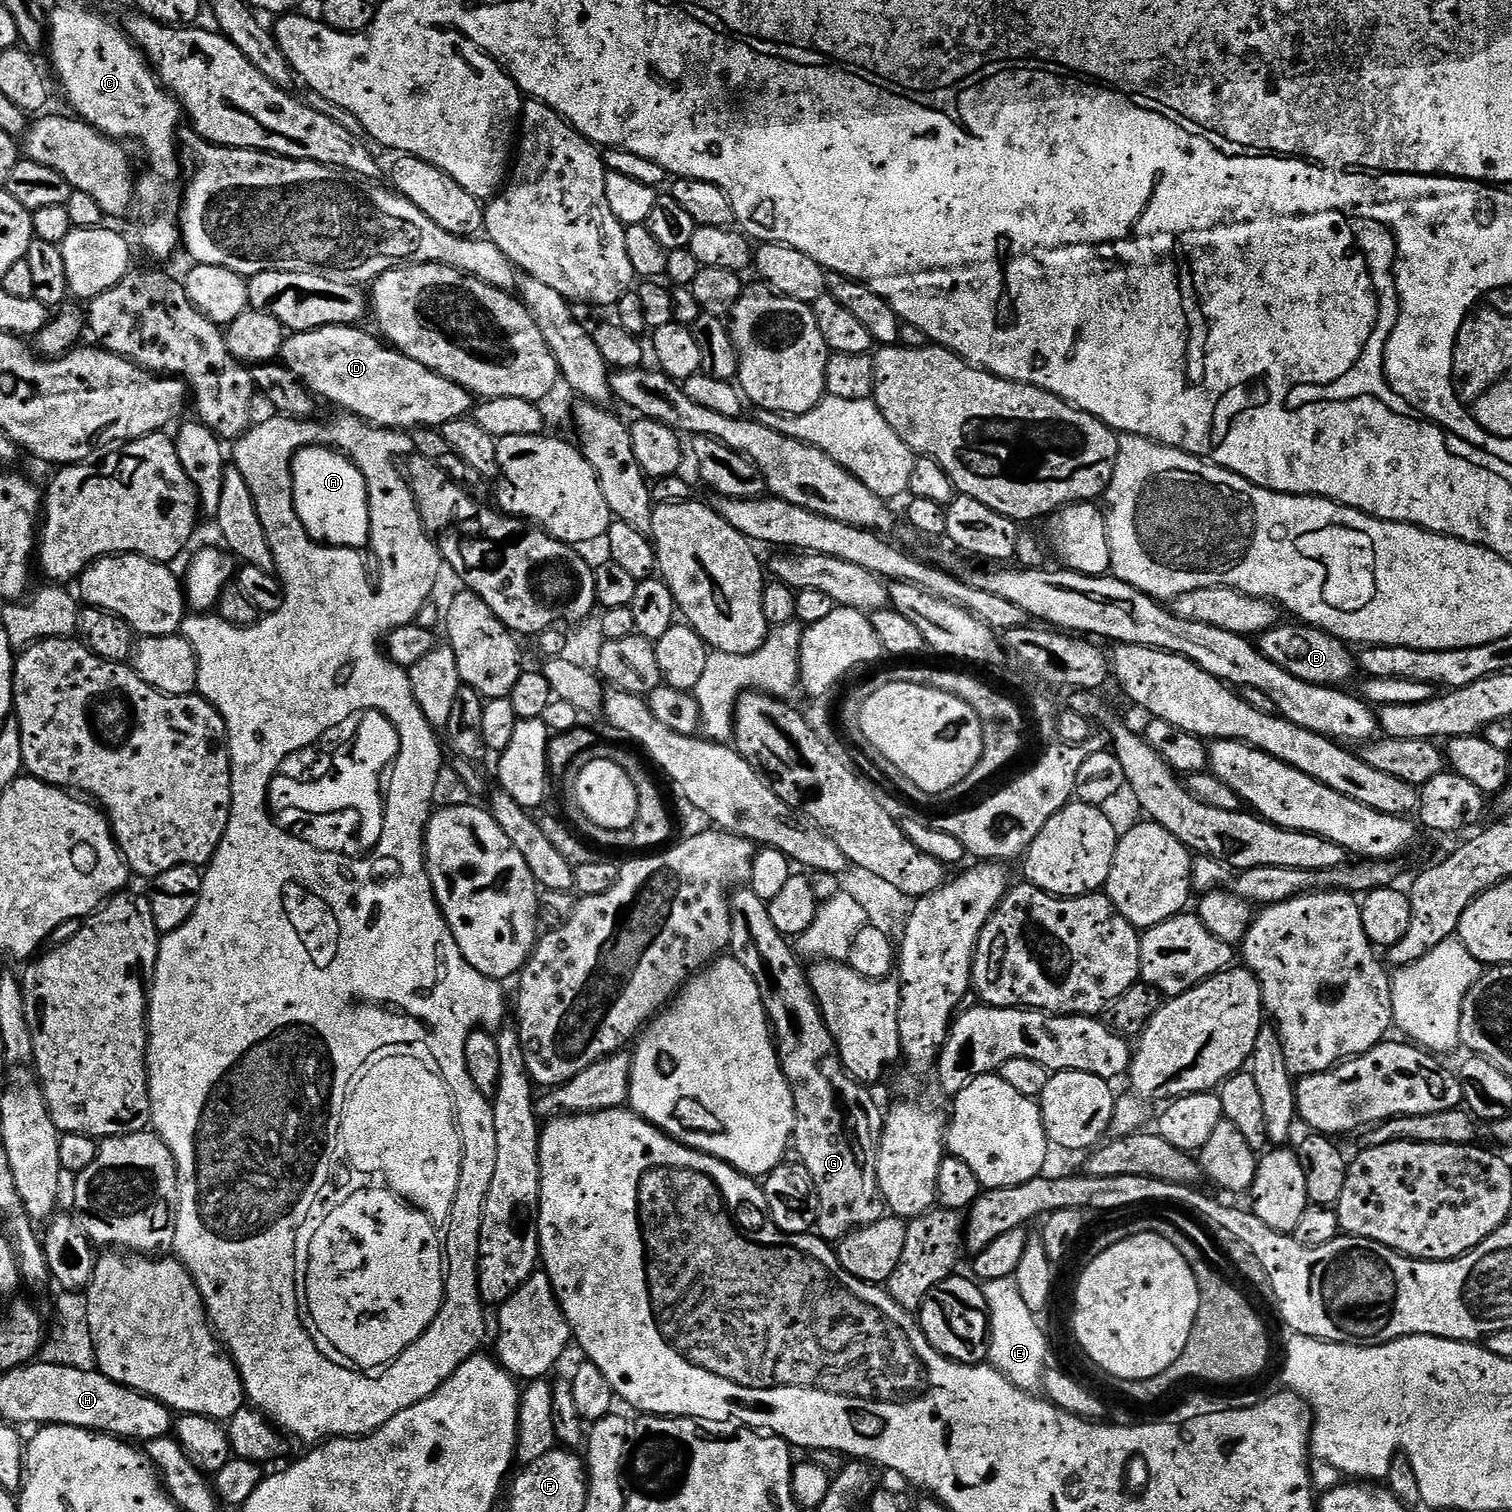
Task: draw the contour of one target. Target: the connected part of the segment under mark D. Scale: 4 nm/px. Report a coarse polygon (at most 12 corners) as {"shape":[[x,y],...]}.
{"shape":[[360,326],[298,332],[282,363],[375,428],[463,420],[462,386]]}

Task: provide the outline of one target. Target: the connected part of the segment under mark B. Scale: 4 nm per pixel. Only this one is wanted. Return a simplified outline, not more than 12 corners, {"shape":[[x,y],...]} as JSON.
{"shape":[[1303,622],[1258,638],[1260,653],[1302,682],[1344,686],[1353,649]]}

